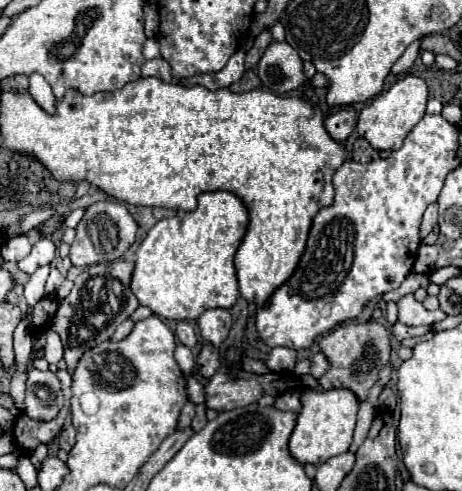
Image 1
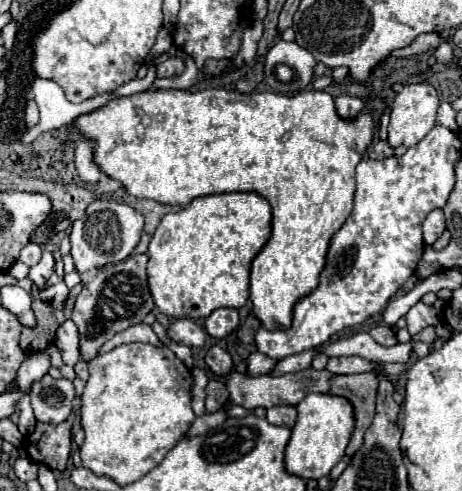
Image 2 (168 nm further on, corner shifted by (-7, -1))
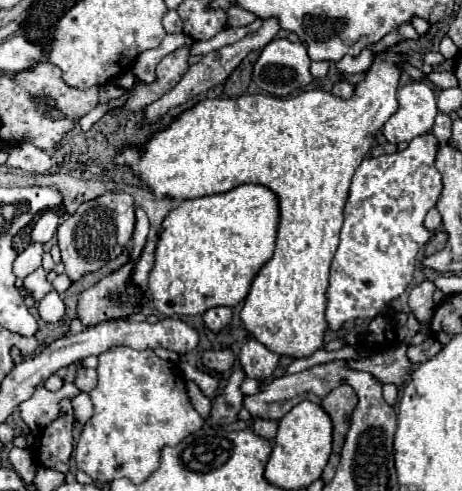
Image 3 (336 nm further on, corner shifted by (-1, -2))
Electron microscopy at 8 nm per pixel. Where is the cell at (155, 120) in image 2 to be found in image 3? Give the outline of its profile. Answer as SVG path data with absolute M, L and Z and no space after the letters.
M376 53L364 81L356 83L350 99L336 97L322 89L304 91L286 99L274 95L204 99L196 107L184 111L166 131L154 133L144 147L124 147L116 157L116 163L128 165L158 199L172 197L184 201L226 193L242 183L260 183L278 195L280 225L276 251L256 275L240 313L246 331L276 355L310 357L324 343L324 335L328 331L324 317L328 269L338 247L350 181L374 145L376 131L380 131L390 115L394 115L398 109L396 89L402 75L398 69L400 61L404 61L404 55L400 53Z

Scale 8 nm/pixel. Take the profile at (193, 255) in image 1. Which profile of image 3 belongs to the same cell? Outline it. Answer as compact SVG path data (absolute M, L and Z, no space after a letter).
M238 185L226 193L186 199L162 221L160 239L156 245L156 263L150 273L150 297L156 309L166 315L198 315L210 307L234 307L242 303L250 285L264 263L272 259L278 233L278 197L264 185Z

